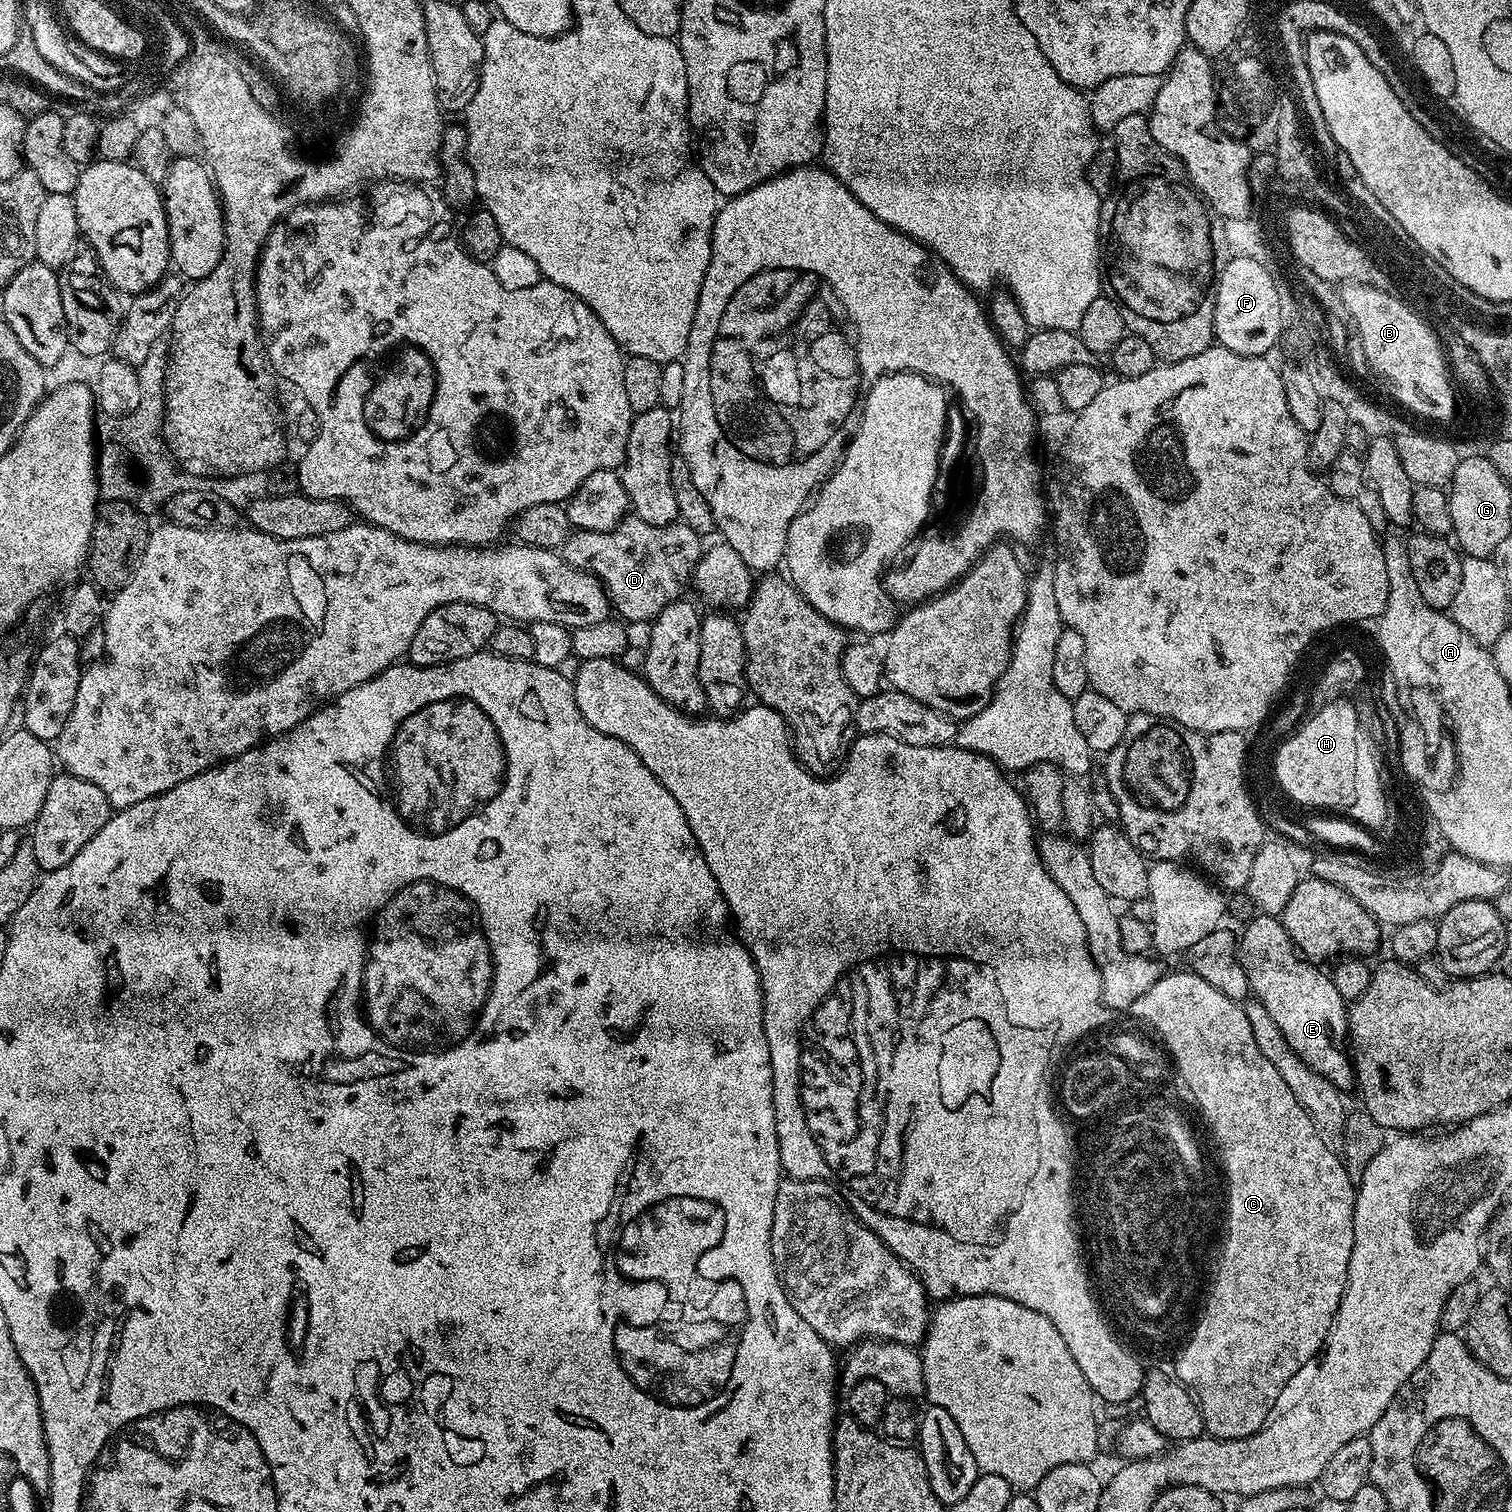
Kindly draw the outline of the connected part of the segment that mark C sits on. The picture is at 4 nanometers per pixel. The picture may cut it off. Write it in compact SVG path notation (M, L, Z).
M1191 970L1183 971L1184 972L1172 972L1169 976L1168 973L1161 975L1160 979L1154 982L1154 986L1150 986L1150 990L1146 990L1146 994L1142 994L1142 998L1138 998L1132 1003L1130 1012L1131 1015L1136 1015L1133 1017L1135 1017L1137 1021L1143 1022L1153 1033L1155 1033L1158 1037L1159 1043L1166 1049L1171 1063L1174 1065L1175 1071L1178 1073L1179 1079L1180 1076L1184 1079L1184 1084L1188 1087L1189 1094L1196 1099L1196 1104L1200 1107L1200 1112L1204 1115L1204 1120L1208 1123L1208 1128L1212 1131L1213 1138L1216 1139L1216 1148L1220 1151L1220 1164L1224 1167L1224 1171L1222 1172L1223 1183L1225 1184L1229 1182L1229 1180L1232 1180L1232 1236L1228 1236L1228 1252L1224 1252L1224 1268L1220 1268L1220 1280L1216 1280L1216 1292L1212 1292L1212 1304L1208 1304L1208 1316L1204 1316L1204 1324L1200 1324L1200 1332L1196 1332L1196 1340L1192 1340L1192 1344L1184 1340L1182 1347L1180 1348L1181 1352L1176 1356L1176 1376L1180 1379L1177 1381L1179 1381L1183 1387L1187 1388L1188 1391L1196 1397L1196 1403L1200 1405L1200 1413L1204 1419L1205 1433L1217 1440L1237 1440L1238 1438L1252 1436L1268 1423L1270 1417L1273 1415L1274 1409L1272 1409L1272 1407L1275 1406L1276 1399L1280 1396L1280 1391L1291 1382L1292 1376L1298 1375L1299 1372L1303 1370L1304 1364L1310 1363L1312 1359L1315 1361L1318 1353L1325 1347L1328 1339L1328 1331L1332 1325L1332 1318L1338 1310L1340 1299L1344 1293L1344 1287L1348 1281L1350 1254L1352 1253L1352 1247L1354 1246L1354 1210L1356 1209L1357 1185L1348 1177L1348 1171L1345 1170L1344 1162L1340 1159L1339 1155L1328 1150L1325 1143L1318 1138L1310 1114L1299 1104L1298 1099L1296 1099L1294 1094L1290 1092L1289 1087L1286 1086L1286 1083L1284 1083L1281 1075L1278 1074L1274 1066L1263 1057L1261 1050L1258 1048L1258 1045L1254 1040L1254 1032L1250 1028L1250 1022L1247 1021L1245 1009L1241 1007L1237 1001L1226 998L1226 994L1222 994L1222 990L1214 990L1214 986L1210 986L1210 982L1206 982L1206 978L1198 978L1198 974L1194 974Z

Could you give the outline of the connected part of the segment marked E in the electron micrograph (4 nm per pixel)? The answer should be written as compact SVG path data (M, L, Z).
M1256 914L1253 917L1253 920L1245 926L1244 933L1241 931L1238 936L1240 965L1242 970L1246 970L1251 995L1260 1000L1283 1037L1286 1038L1286 1042L1306 1066L1328 1079L1339 1090L1346 1090L1348 1087L1351 1089L1354 1084L1354 1069L1348 1049L1349 1005L1342 998L1342 994L1338 994L1331 975L1325 969L1324 972L1320 969L1323 967L1317 966L1301 955L1277 917L1263 914Z

